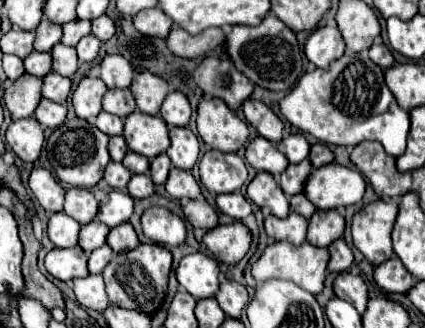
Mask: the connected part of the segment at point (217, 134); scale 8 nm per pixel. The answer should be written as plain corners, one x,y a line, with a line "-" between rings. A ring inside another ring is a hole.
201,99
197,107
199,137
223,153
239,151
249,139
249,127
221,99

